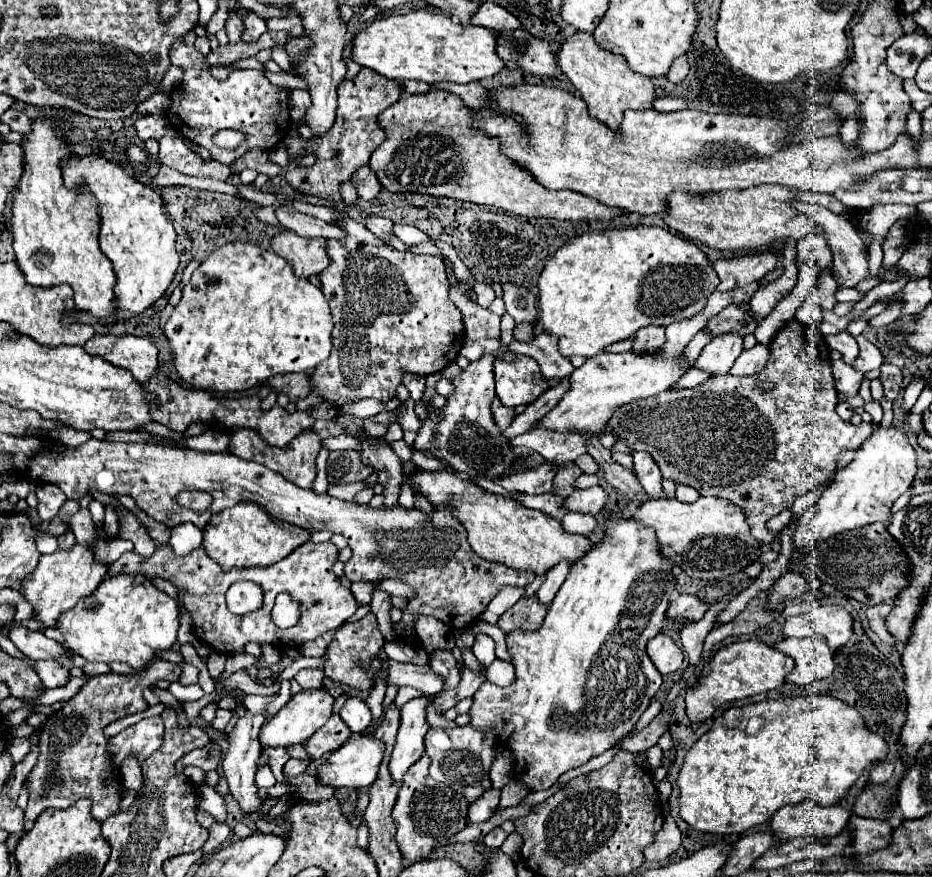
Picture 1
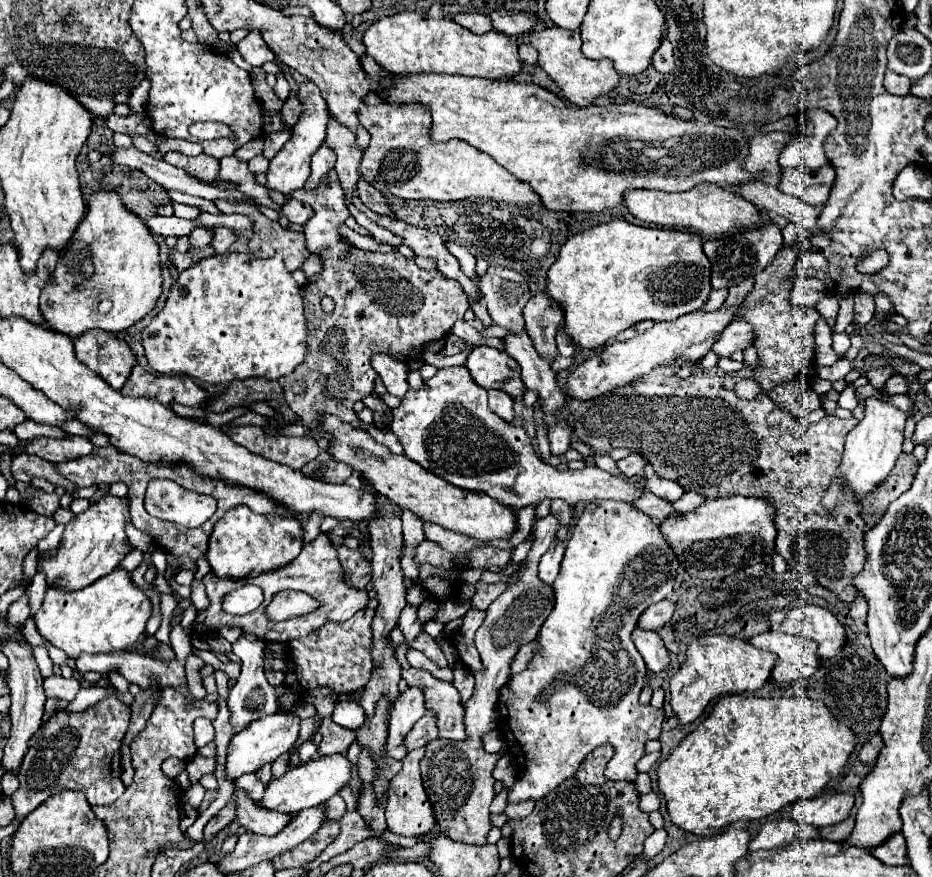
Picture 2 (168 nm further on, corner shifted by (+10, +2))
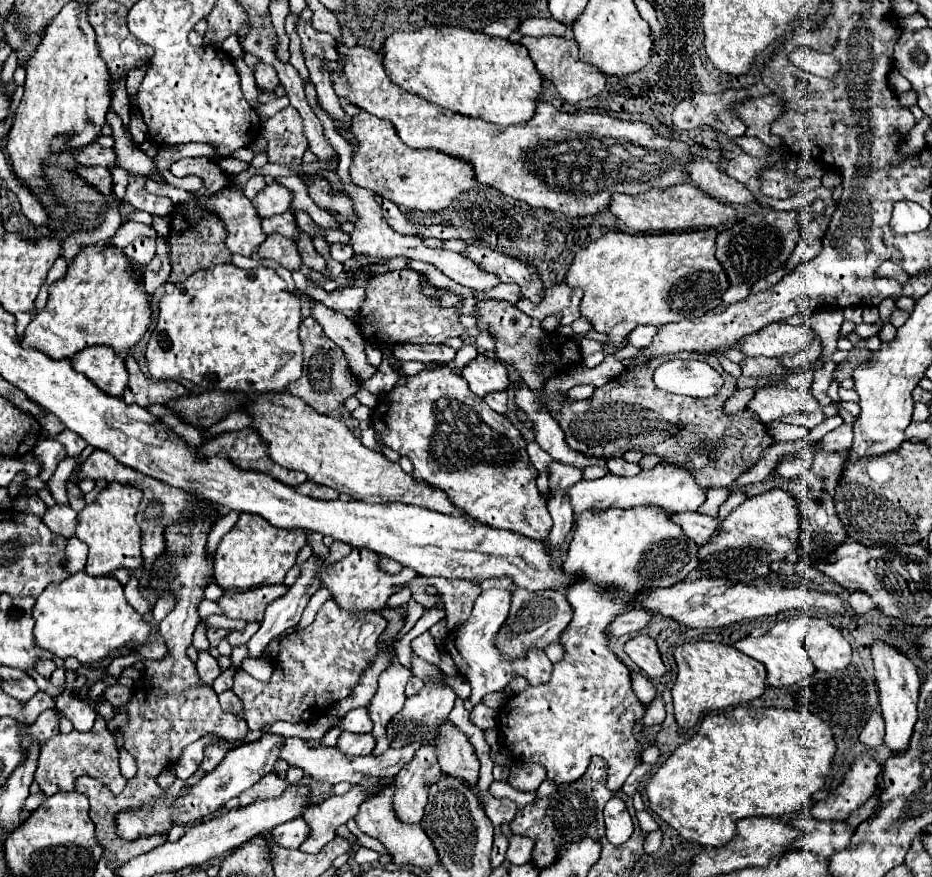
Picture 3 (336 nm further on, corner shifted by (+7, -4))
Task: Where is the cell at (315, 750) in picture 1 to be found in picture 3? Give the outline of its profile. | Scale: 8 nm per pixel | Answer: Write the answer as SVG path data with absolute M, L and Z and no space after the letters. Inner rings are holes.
M342 732L340 740L338 740L338 748L350 756L368 756L376 748L376 738L372 734Z

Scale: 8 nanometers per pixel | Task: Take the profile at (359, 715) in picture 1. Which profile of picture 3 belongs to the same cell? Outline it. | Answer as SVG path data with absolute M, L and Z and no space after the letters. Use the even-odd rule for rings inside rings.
M354 708L350 710L342 724L340 724L342 730L348 730L348 732L354 732L354 734L364 734L364 732L372 732L372 720L370 720L370 714L368 714L368 708Z

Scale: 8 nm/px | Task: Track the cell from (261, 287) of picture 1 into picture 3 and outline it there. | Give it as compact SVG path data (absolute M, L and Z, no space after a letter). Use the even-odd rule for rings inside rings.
M220 264L214 266L214 270L200 270L192 274L188 280L182 284L174 286L174 292L164 294L160 298L160 310L156 318L156 328L150 334L148 346L146 346L146 360L148 360L148 370L154 380L190 380L206 390L220 390L220 392L282 392L290 382L296 382L302 374L302 346L298 338L302 314L300 314L300 304L294 294L286 290L286 282L272 270L272 268L256 268L256 270L242 270L236 268L234 264Z

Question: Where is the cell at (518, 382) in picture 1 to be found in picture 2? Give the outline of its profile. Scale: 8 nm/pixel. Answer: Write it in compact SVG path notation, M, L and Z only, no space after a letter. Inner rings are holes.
M475 346L465 364L473 380L485 390L501 390L509 396L523 396L525 384L521 380L521 368L507 352L491 346Z

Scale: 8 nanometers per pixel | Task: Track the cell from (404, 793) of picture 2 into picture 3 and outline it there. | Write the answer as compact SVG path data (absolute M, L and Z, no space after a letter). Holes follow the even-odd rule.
M424 744L416 750L412 762L402 768L394 780L394 810L398 820L418 824L428 802L428 788L442 776L434 744Z

